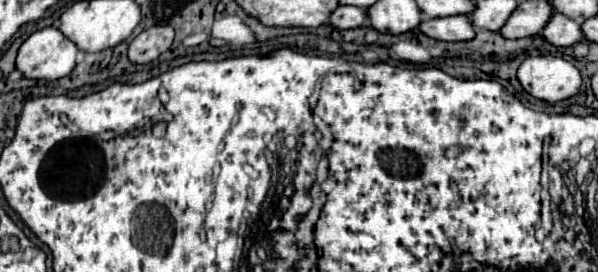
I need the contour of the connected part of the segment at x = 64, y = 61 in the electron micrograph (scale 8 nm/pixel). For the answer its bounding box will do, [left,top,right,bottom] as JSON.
[16,28,80,80]

